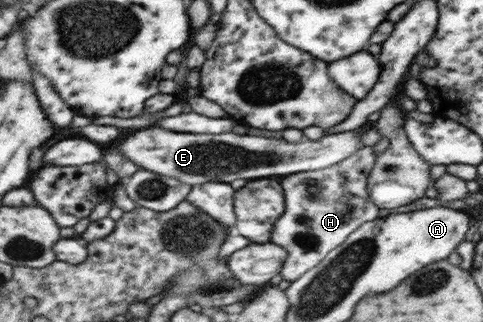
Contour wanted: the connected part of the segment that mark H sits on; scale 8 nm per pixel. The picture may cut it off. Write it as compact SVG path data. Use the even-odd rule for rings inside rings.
M363 146L332 167L298 172L296 176L279 178L282 188L284 212L279 216L271 232L271 243L286 250L280 276L288 282L296 280L304 272L319 266L328 254L338 247L352 231L362 223L374 220L380 212L367 192L367 180L375 167L372 146Z

